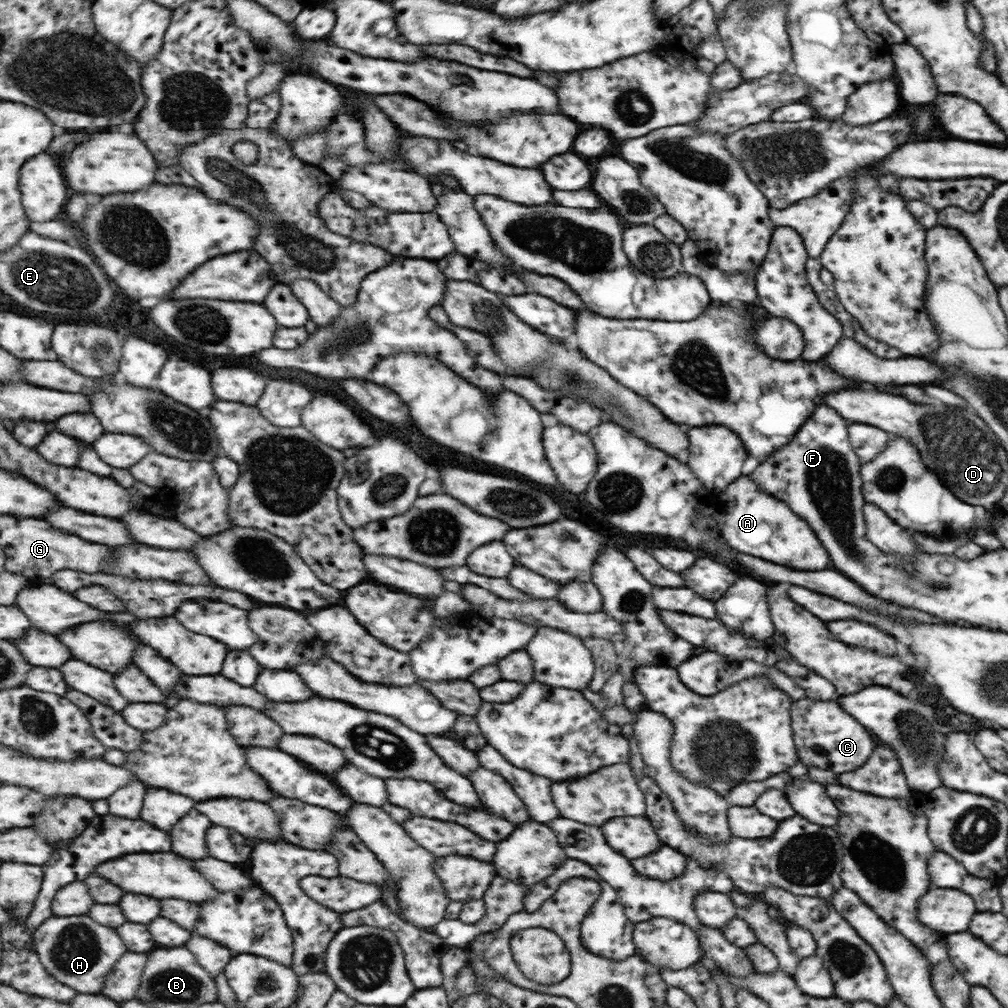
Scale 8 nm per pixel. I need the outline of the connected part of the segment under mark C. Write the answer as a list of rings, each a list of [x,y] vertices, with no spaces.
[[[805,696],[800,702],[792,703],[790,714],[792,714],[794,744],[801,764],[840,774],[858,770],[870,758],[870,754],[875,752],[876,742],[870,736],[870,732],[862,724],[858,724],[848,712],[844,712],[840,704],[836,704],[834,700],[812,702]]]

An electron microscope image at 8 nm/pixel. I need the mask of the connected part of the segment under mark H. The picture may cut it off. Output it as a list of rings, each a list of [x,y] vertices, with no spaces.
[[[55,914],[36,930],[35,939],[48,970],[60,982],[84,994],[102,993],[120,958],[131,951],[118,929],[100,924],[92,915],[62,917]]]

